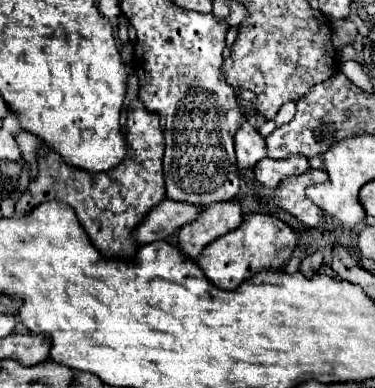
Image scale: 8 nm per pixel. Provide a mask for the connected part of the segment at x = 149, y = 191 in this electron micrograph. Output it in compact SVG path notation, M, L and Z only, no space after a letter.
M135 100L127 110L125 124L125 140L127 154L123 162L107 172L89 172L77 166L63 162L61 154L53 148L43 146L37 150L37 174L29 182L27 190L21 194L17 202L19 212L29 212L33 206L49 200L69 204L93 244L99 248L103 256L133 256L137 252L135 240L131 236L133 228L145 218L145 214L157 206L165 198L163 184L163 150L165 140L159 126L159 116L145 110L141 100Z

